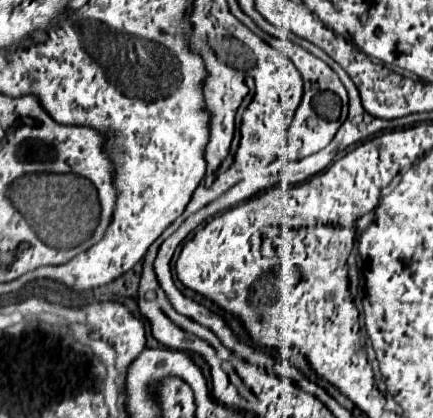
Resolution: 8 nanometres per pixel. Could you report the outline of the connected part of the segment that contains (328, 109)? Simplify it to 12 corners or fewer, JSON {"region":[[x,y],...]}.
{"region":[[301,46],[289,58],[305,84],[285,154],[323,150],[347,118],[339,76]]}

